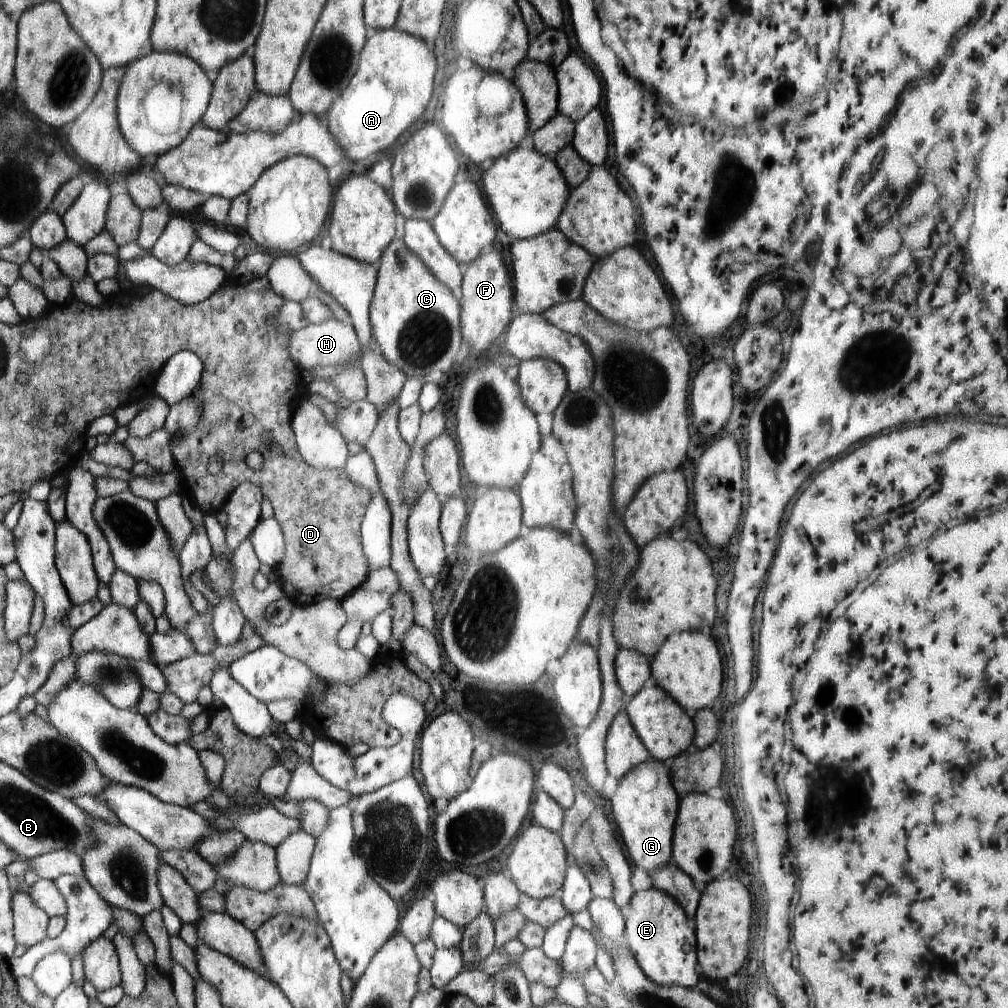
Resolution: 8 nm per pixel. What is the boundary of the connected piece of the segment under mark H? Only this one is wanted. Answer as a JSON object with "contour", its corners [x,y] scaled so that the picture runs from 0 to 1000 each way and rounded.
{"contour":[[[331,315],[316,321],[307,320],[297,327],[288,327],[286,349],[294,363],[300,365],[321,365],[321,363],[337,363],[339,357],[351,355],[357,349],[358,340],[355,337],[349,321],[343,323]]]}

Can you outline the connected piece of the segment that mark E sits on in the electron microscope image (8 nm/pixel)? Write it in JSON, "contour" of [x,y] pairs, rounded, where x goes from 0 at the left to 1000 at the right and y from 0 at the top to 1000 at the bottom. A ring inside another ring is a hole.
{"contour":[[[651,881],[630,885],[620,906],[623,940],[643,972],[653,978],[689,981],[694,973],[689,923],[684,919],[677,899],[665,887]]]}

